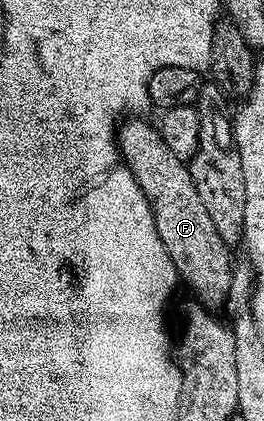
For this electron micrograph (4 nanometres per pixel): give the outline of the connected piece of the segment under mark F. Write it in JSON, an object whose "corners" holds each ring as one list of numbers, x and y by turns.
{"corners":[[139,116,124,121,117,130,121,161,151,204,151,215,161,236,161,244,169,252,180,279,196,294,198,301,208,308,219,308,227,301,231,283,232,247,221,240,213,216,205,209,201,195,191,179,188,163,179,159,163,143,160,131]]}

